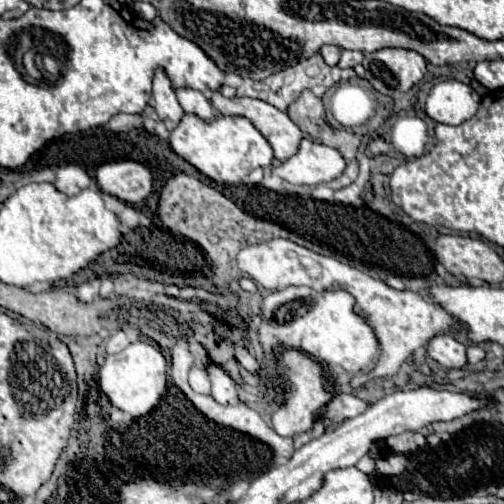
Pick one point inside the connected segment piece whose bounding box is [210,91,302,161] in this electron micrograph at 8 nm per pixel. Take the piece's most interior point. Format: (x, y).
(275, 125)

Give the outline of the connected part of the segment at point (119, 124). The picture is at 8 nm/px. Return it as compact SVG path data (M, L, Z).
M118 113L108 121L108 127L112 131L120 131L120 133L128 133L132 129L142 129L142 121L144 115L136 113L136 115L128 115L128 113Z

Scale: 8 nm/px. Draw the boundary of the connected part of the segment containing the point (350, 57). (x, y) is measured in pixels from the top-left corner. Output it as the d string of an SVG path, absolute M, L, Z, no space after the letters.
M342 51L342 57L338 61L338 67L340 69L346 69L346 67L354 67L362 61L362 53L360 51Z

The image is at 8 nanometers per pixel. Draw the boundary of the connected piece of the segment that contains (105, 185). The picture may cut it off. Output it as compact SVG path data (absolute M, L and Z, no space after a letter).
M136 161L104 163L96 171L96 181L104 193L132 205L144 201L152 191L152 173Z

